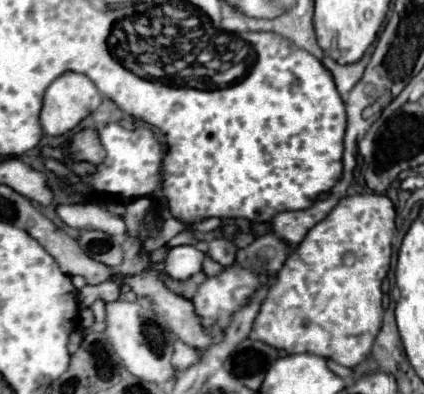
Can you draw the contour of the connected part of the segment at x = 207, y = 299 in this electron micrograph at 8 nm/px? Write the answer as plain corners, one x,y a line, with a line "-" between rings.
233,264
225,268
219,276
207,278
195,298
193,306
195,312
201,316
203,326
211,328
213,322
229,320
235,310
239,310
249,296
261,286
261,276

